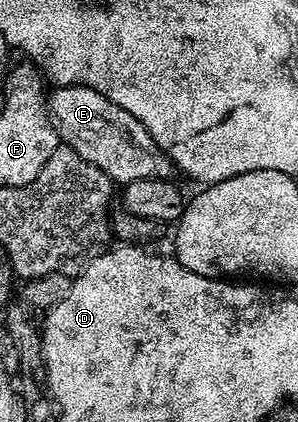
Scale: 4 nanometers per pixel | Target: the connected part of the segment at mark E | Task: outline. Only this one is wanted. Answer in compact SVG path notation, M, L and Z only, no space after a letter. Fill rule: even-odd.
M76 84L74 86L56 87L49 94L49 112L51 113L57 134L61 142L78 153L79 157L96 165L115 184L123 185L130 181L146 179L168 179L173 166L167 156L160 150L149 135L149 131L136 117L126 109L114 104L104 94L98 93L90 86Z

